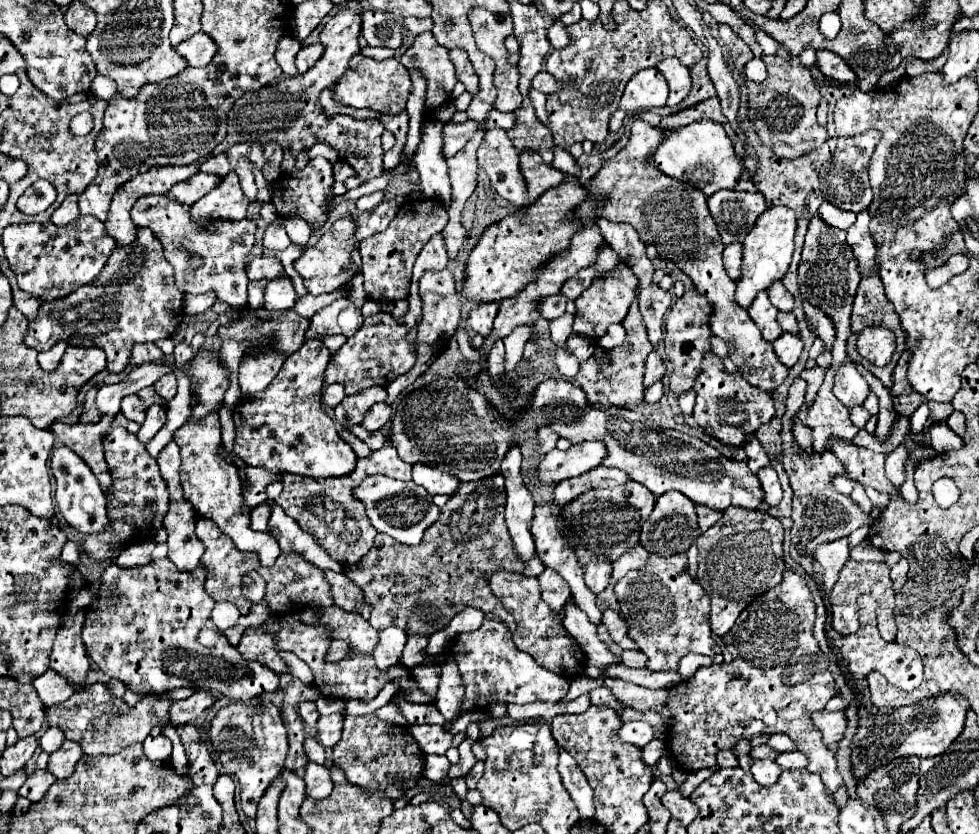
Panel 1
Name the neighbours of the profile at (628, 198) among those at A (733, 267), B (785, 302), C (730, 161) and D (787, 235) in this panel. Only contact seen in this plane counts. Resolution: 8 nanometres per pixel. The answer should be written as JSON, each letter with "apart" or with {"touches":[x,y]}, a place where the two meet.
{"A":{"touches":[724,267]},"B":"apart","C":{"touches":[670,175]},"D":{"touches":[735,298]}}

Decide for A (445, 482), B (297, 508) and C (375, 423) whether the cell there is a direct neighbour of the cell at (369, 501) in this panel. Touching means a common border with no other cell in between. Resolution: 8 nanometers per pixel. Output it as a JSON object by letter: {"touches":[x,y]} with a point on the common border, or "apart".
{"A":{"touches":[423,487]},"B":{"touches":[363,504]},"C":"apart"}

